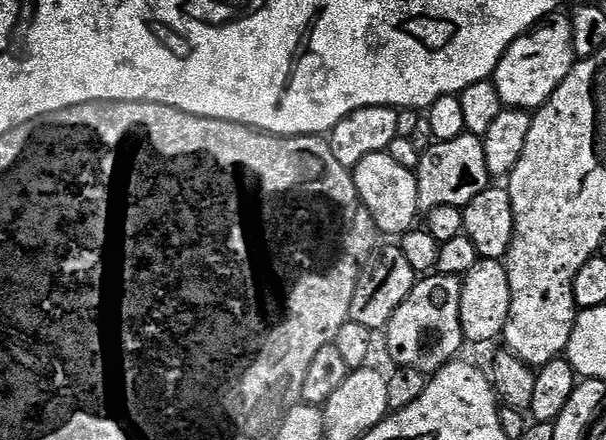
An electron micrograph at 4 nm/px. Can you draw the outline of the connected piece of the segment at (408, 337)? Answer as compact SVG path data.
M430 273L415 282L412 293L408 293L400 309L392 313L384 328L391 364L422 371L429 377L444 364L459 358L458 350L464 347L460 325L461 292L462 279L456 275Z

